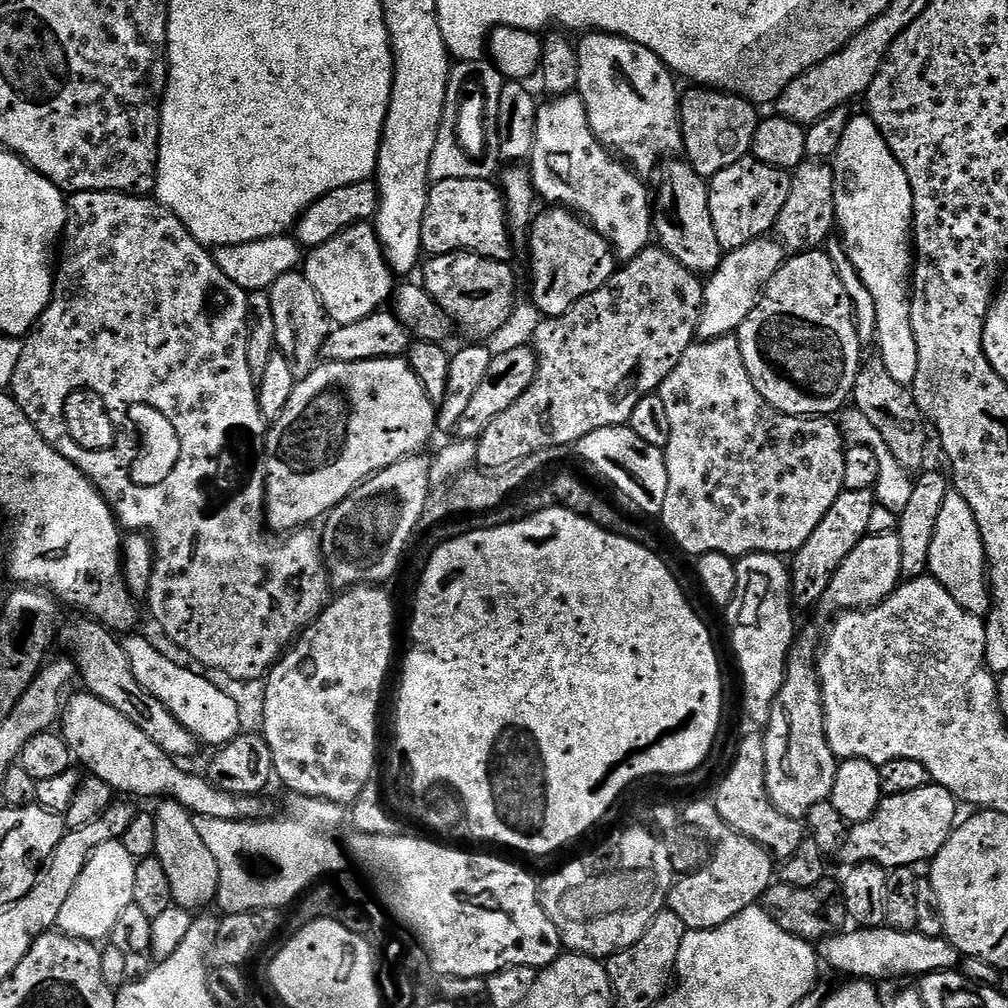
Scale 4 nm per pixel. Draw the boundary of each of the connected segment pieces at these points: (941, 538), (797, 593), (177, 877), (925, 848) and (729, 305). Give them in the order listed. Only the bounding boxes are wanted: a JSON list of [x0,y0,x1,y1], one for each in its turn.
[[928,491,992,618],[790,490,877,608],[155,799,220,910],[839,783,958,870],[699,238,786,340]]

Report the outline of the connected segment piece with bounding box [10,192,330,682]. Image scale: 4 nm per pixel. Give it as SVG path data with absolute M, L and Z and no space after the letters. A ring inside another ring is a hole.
M73 192L67 197L66 203L68 220L64 224L62 237L64 257L61 260L59 257L54 272L52 301L23 341L22 358L18 358L18 366L14 370L10 395L18 402L22 414L34 422L38 434L42 434L42 438L46 438L46 442L50 442L58 454L62 454L62 458L74 462L74 466L86 474L88 481L111 506L121 529L143 532L150 537L156 561L146 603L153 618L160 623L161 630L178 647L185 648L198 663L216 672L225 672L232 680L263 681L289 645L324 611L330 600L330 577L328 567L324 565L319 535L315 531L312 533L311 527L305 526L285 535L281 544L271 540L276 538L266 531L266 472L262 467L262 445L270 428L260 413L256 397L258 384L250 376L247 361L249 293L243 292L238 285L230 282L230 278L226 278L226 274L222 274L213 253L205 245L199 244L186 230L186 226L182 226L180 219L155 198L127 192ZM84 392L98 396L104 402L103 406L106 406L106 422L112 428L112 442L104 448L86 448L70 432L66 402L70 402L74 394Z

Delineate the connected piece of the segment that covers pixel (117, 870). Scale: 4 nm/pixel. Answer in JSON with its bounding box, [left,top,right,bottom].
[56,840,138,942]

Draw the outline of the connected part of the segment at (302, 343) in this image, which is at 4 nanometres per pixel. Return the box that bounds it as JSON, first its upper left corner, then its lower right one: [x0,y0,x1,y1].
[267,271,330,380]

